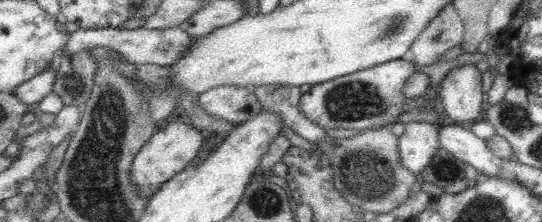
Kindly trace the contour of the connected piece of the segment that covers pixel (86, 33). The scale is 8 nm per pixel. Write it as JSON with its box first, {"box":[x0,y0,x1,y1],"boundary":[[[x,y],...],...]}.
{"box":[66,26,196,65],"boundary":[[[141,26],[134,29],[119,29],[116,27],[81,28],[71,34],[70,42],[67,43],[66,55],[81,53],[103,47],[119,52],[124,55],[127,62],[137,65],[175,65],[187,53],[187,50],[196,42],[196,37],[187,33],[182,26],[170,27],[169,29],[147,29]]]}

